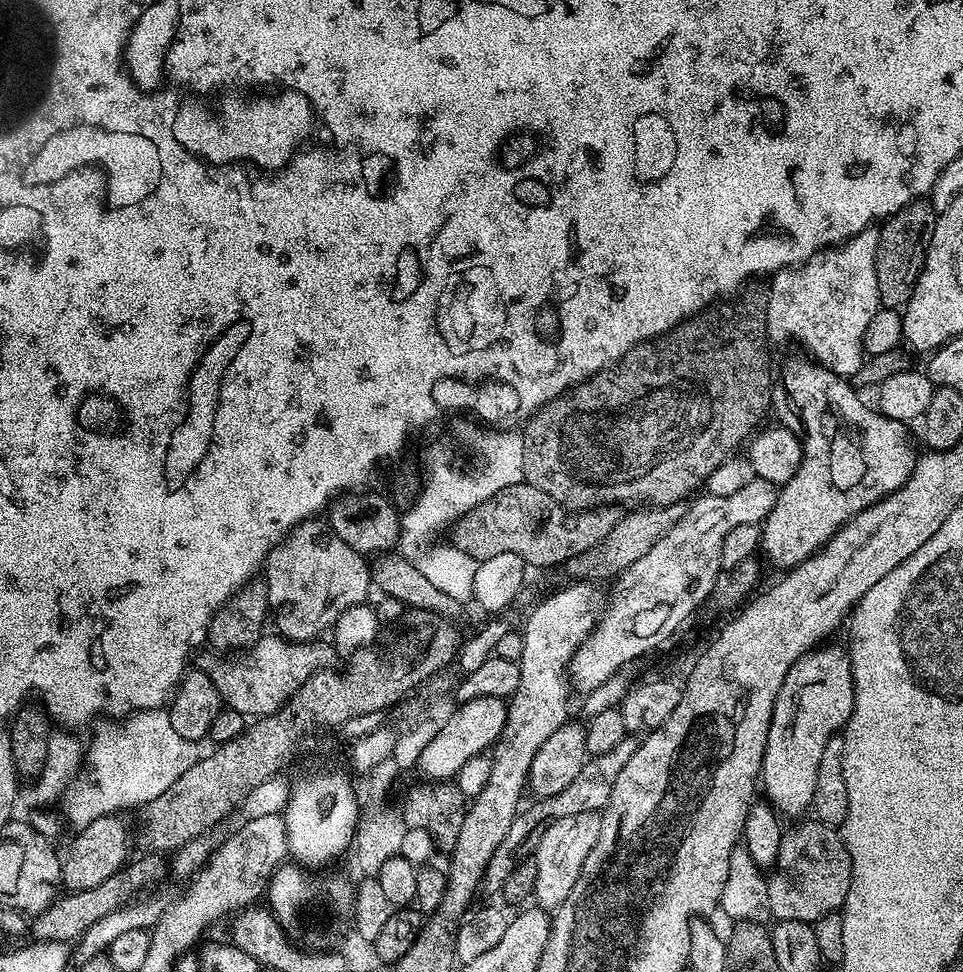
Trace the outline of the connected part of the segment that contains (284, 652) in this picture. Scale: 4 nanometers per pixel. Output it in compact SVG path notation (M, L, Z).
M279 634L268 635L261 635L250 649L250 655L252 655L252 676L242 676L246 672L242 666L222 666L216 662L208 668L209 676L221 696L221 701L227 707L229 705L234 711L244 716L252 716L251 718L269 716L269 714L277 712L281 705L287 703L289 697L298 691L314 673L335 667L337 658L340 658L340 654L334 644L326 638L291 641Z

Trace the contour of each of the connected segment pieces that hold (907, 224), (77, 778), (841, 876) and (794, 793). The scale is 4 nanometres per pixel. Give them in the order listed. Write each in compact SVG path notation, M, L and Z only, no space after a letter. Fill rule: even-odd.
M927 199L915 200L902 210L888 217L879 225L878 254L876 255L876 273L878 274L878 294L885 309L903 309L912 296L920 272L924 269L926 250L934 234L938 213Z
M145 708L142 712L133 712L119 722L104 722L100 729L92 736L92 741L86 744L86 763L77 771L76 775L68 781L58 805L64 811L64 816L73 824L73 829L79 830L90 826L102 816L117 813L120 808L126 808L130 804L143 806L158 798L158 794L166 794L190 766L198 758L197 741L182 738L177 734L174 726L170 726L170 718L167 711L159 708Z
M804 818L797 824L800 824L797 828L789 832L787 829L781 835L776 866L767 877L770 914L773 921L813 925L823 916L843 909L852 877L850 854L835 827L822 824L815 818Z
M828 647L813 648L790 666L770 718L764 761L760 767L762 792L768 795L765 796L767 803L785 817L800 818L809 811L818 782L822 750L826 750L826 742L848 723L854 710L850 658L843 647Z

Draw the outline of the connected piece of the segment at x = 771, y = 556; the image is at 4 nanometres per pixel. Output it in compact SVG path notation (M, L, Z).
M803 358L804 360L788 360L784 364L784 369L778 372L778 383L772 389L772 406L771 411L776 412L779 427L789 428L793 434L800 439L802 446L802 462L798 466L798 470L794 474L794 478L790 478L790 482L779 485L776 493L776 501L774 502L774 510L770 510L770 514L764 521L760 530L760 552L765 556L774 567L779 570L787 570L796 568L806 558L813 556L819 548L824 547L824 543L836 533L842 525L857 516L862 510L866 510L870 506L874 506L882 498L886 498L894 490L898 490L906 482L906 478L910 478L910 474L914 470L918 459L918 451L912 445L912 436L908 433L909 425L903 420L895 420L894 418L886 418L875 407L867 408L859 391L845 377L840 376L837 372L831 372L829 368L823 368L821 364L817 364L811 358Z

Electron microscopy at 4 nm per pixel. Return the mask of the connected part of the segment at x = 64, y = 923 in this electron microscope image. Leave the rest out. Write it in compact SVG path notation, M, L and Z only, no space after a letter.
M140 855L144 856L138 857L137 860L135 857L114 874L110 874L110 878L106 878L106 882L102 882L102 886L90 886L90 890L78 890L77 892L69 891L64 894L68 896L61 895L53 900L51 907L35 913L30 920L31 935L36 935L33 937L40 942L50 940L76 942L84 931L94 925L94 922L105 917L106 914L110 914L111 911L116 911L123 905L135 901L140 894L138 892L142 891L143 888L150 884L156 884L164 875L166 877L169 875L170 868L163 855Z

